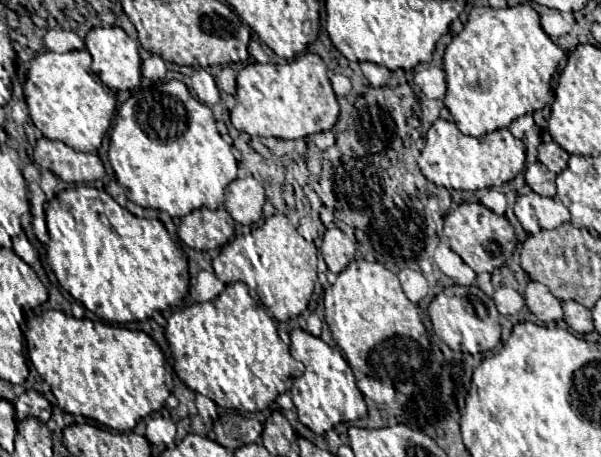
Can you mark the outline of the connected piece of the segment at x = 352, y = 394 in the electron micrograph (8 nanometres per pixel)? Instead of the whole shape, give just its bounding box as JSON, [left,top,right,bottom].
[290,329,368,435]

